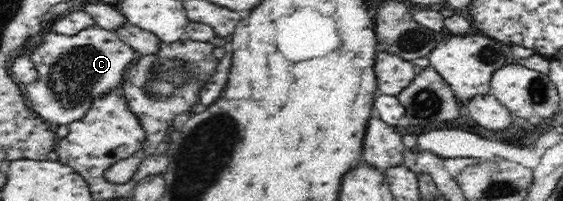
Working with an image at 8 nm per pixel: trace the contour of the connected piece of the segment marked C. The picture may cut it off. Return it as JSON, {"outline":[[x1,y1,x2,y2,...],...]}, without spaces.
{"outline":[[99,26,86,28,75,36,59,34,48,28,42,34,43,43,29,54,37,71,37,80,25,84,24,97,27,106,52,127,69,125,87,116,93,102,119,87,126,68,141,55,115,33]]}

